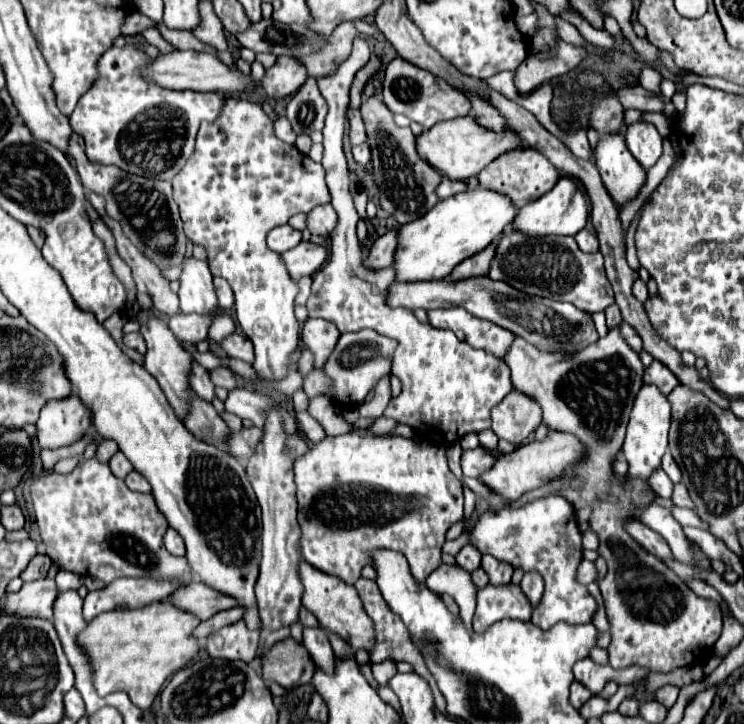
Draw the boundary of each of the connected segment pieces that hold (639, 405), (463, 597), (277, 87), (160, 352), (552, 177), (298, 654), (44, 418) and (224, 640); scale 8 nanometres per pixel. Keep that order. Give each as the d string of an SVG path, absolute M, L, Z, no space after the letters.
M643 385L635 407L631 411L631 419L629 419L629 427L627 427L627 437L623 443L623 455L629 463L629 471L627 475L631 479L643 479L647 481L659 467L661 467L661 459L667 451L667 431L671 425L671 409L669 409L669 401L667 397L655 387L655 385Z
M441 565L439 569L435 569L425 585L435 593L443 595L443 593L449 593L455 603L459 605L459 611L461 611L461 617L465 621L465 626L469 631L472 631L472 619L475 613L475 589L473 589L473 581L471 581L471 575L465 573L459 565Z
M279 57L261 79L261 87L269 97L285 97L295 93L307 77L307 69L297 57Z
M151 317L143 327L141 327L141 335L147 343L147 353L145 353L145 363L143 367L157 379L157 383L161 385L167 401L173 405L175 413L179 419L185 417L187 409L189 409L189 379L187 379L187 373L189 373L189 367L193 363L191 355L177 343L175 335L171 333L171 329L167 327L165 321L157 319L157 317Z
M515 149L509 151L501 157L497 157L497 161L493 161L491 165L487 165L479 175L479 183L489 185L489 189L497 189L505 195L509 195L513 199L513 203L517 207L523 207L535 199L539 199L543 193L547 193L549 189L555 187L555 181L559 179L559 171L553 163L549 163L549 159L545 159L537 149Z
M295 639L279 641L271 647L269 653L261 659L263 677L267 681L275 681L285 689L293 689L297 685L305 685L313 679L315 663L307 649Z
M71 395L67 399L49 401L43 407L41 417L37 421L37 441L39 441L41 449L65 447L65 445L75 443L89 427L91 427L91 421L89 421L89 413L85 413L85 405L81 405L81 401L77 401L77 395Z
M237 621L213 633L207 639L207 651L213 657L221 657L227 661L253 661L259 649L259 629L249 629L245 621Z

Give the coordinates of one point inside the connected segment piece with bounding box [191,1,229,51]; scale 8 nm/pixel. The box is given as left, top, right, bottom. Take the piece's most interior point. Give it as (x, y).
(209, 30)

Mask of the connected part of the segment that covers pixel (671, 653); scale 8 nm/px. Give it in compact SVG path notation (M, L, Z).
M597 505L597 509L593 511L593 517L589 519L591 529L601 539L599 555L605 557L609 565L607 575L603 577L603 581L599 581L599 589L601 589L607 617L611 623L611 645L607 649L611 667L619 669L627 665L641 665L653 671L667 673L677 667L705 663L723 629L723 617L721 617L719 605L711 599L697 597L683 583L683 579L679 579L661 559L641 549L641 545L637 545L623 529L623 521L627 519L629 519L629 513L625 513L625 509L617 509L615 505Z

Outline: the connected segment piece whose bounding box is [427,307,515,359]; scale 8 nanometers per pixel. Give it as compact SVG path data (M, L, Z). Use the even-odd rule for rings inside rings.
M449 307L449 309L433 309L427 311L429 315L429 323L437 329L451 329L457 339L469 343L471 347L481 347L489 353L493 353L495 357L503 357L513 341L513 333L473 317L471 313L467 313L461 307Z

